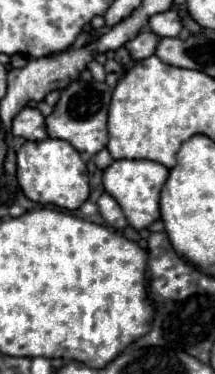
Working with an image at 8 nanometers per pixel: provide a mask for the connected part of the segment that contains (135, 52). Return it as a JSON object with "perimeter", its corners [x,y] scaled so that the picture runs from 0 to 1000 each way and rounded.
{"perimeter":[[[656,86],[647,96],[628,96],[619,107],[600,107],[581,118],[581,128],[600,134],[609,155],[619,160],[665,160],[665,155],[693,155],[712,150],[721,139],[721,123],[730,123],[730,96],[712,86]]]}

